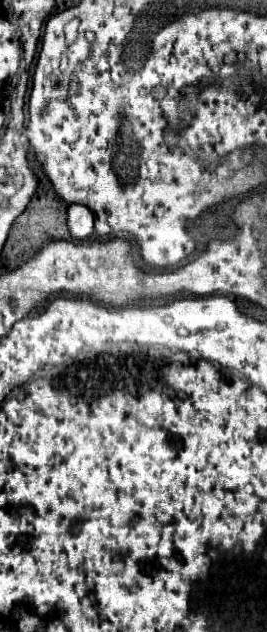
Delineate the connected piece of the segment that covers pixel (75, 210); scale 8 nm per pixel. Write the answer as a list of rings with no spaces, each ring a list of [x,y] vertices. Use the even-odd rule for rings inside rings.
[[[70,204],[68,208],[68,228],[74,240],[86,240],[94,234],[94,214],[84,204]]]

